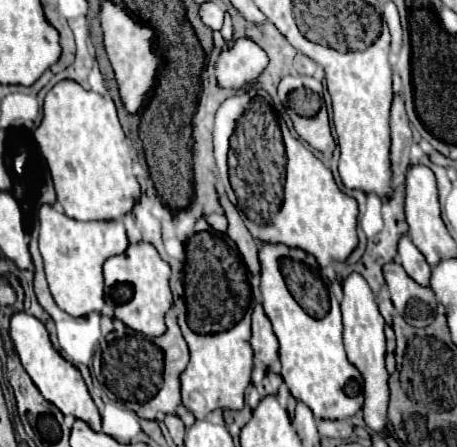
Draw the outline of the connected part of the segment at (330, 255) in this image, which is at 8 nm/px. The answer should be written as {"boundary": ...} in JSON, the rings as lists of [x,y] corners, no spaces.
{"boundary":[[[284,120],[280,121],[279,126],[284,136],[287,158],[284,206],[276,218],[268,218],[268,222],[254,222],[256,226],[252,236],[260,244],[284,244],[288,248],[300,248],[302,252],[312,254],[318,266],[344,262],[358,248],[358,202],[352,196],[340,192],[332,172],[300,140],[290,134]]]}

